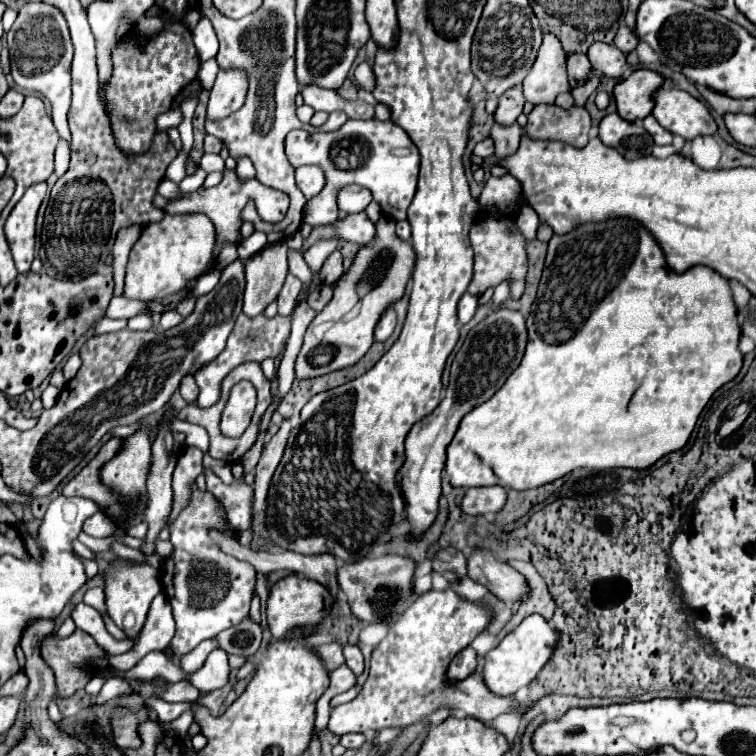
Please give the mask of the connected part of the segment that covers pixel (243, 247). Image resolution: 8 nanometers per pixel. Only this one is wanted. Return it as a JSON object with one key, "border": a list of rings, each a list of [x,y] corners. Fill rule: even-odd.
{"border":[[[254,232],[248,240],[244,240],[244,242],[238,244],[238,256],[242,260],[248,260],[248,258],[256,256],[260,250],[264,250],[266,244],[268,244],[266,242],[266,236],[262,232]]]}

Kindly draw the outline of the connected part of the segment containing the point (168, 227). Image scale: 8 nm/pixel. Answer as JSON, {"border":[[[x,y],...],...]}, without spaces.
{"border":[[[166,214],[158,224],[146,226],[132,246],[124,296],[156,300],[184,292],[196,278],[206,274],[208,264],[214,260],[214,246],[216,228],[206,214]]]}

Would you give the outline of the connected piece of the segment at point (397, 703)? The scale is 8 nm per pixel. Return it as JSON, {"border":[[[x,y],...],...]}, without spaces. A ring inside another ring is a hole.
{"border":[[[430,590],[418,596],[408,610],[398,614],[388,636],[374,648],[370,674],[360,694],[352,702],[332,708],[328,728],[340,736],[348,732],[382,730],[388,726],[406,728],[432,716],[440,708],[448,708],[452,714],[464,712],[464,716],[476,720],[490,720],[502,712],[522,714],[526,710],[524,704],[514,704],[512,698],[492,694],[478,672],[472,672],[460,682],[446,680],[452,658],[472,644],[488,622],[488,610],[468,602],[454,590]]]}

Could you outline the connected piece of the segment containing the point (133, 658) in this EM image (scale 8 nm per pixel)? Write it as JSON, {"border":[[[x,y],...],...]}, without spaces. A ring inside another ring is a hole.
{"border":[[[158,594],[152,600],[146,624],[140,630],[138,638],[134,640],[134,646],[126,654],[114,656],[112,664],[118,670],[130,670],[148,652],[164,650],[170,644],[170,640],[174,638],[174,634],[176,634],[176,624],[174,624],[174,618],[172,618],[172,608],[168,604],[168,598],[164,594]]]}

